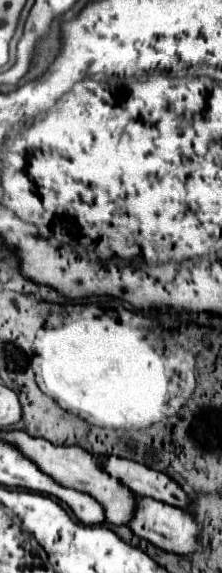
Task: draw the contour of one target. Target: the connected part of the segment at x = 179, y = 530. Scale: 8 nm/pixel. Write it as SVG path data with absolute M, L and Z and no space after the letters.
M138 496L138 514L134 514L134 518L130 518L128 522L128 528L152 542L154 546L166 550L166 552L174 552L174 554L190 554L194 550L198 550L198 542L200 542L200 526L194 522L194 518L186 512L182 512L180 508L176 506L170 506L170 504L164 504L164 502L158 502L154 498L148 498L148 496Z

